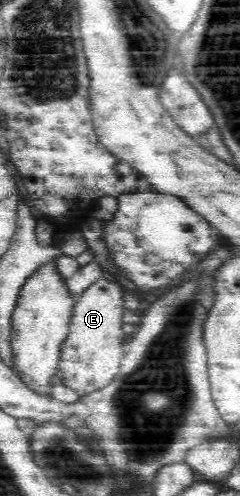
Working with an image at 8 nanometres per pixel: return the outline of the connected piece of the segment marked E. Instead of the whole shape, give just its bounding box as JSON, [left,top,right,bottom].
[53,276,127,396]

